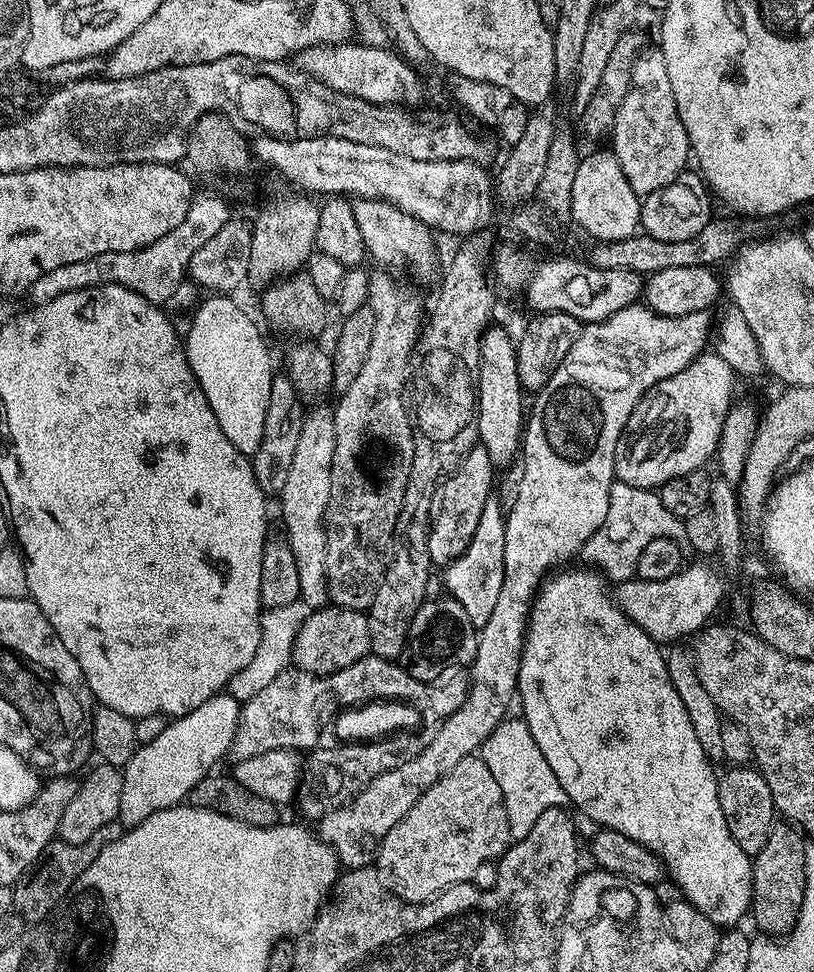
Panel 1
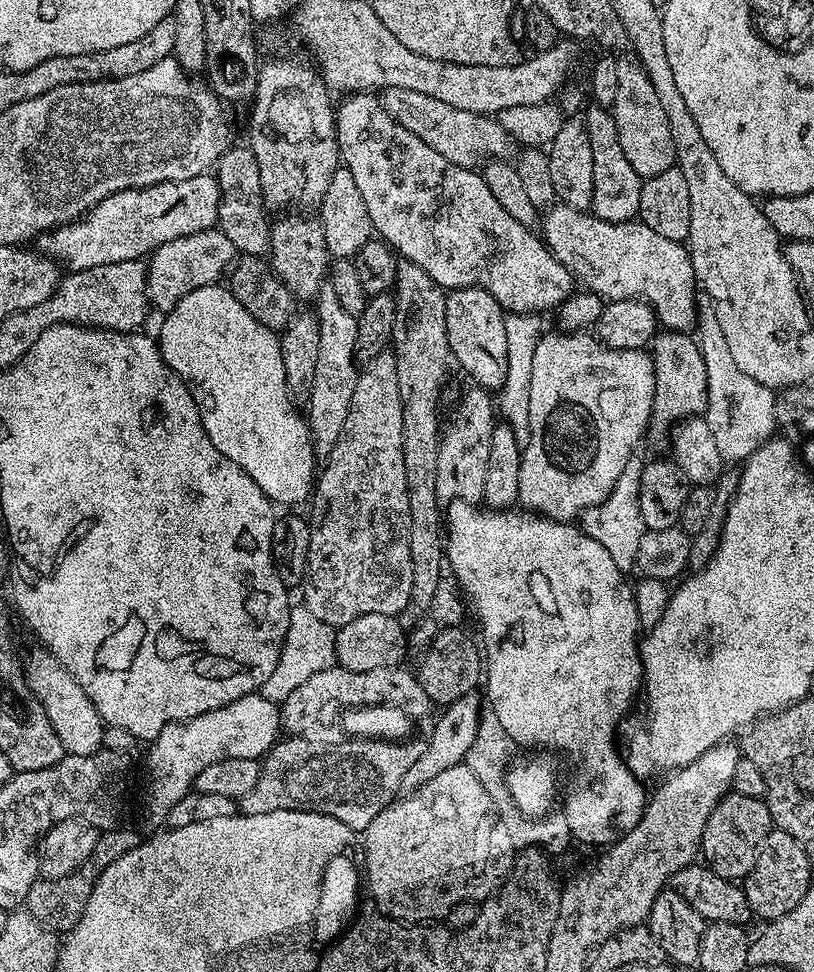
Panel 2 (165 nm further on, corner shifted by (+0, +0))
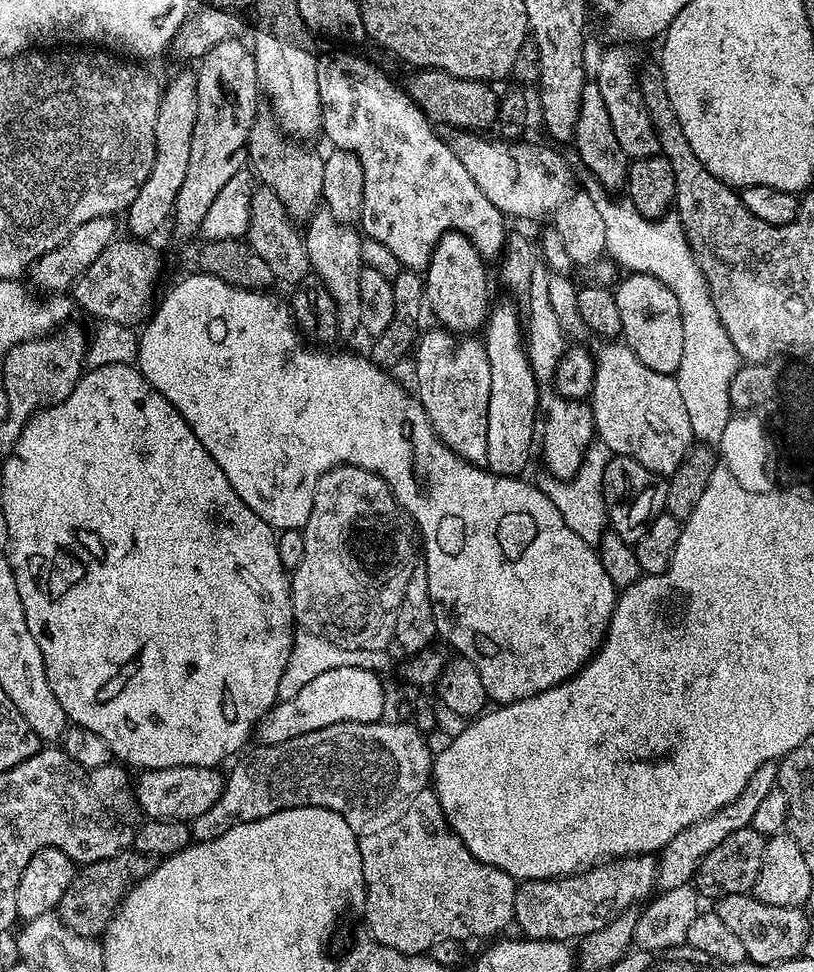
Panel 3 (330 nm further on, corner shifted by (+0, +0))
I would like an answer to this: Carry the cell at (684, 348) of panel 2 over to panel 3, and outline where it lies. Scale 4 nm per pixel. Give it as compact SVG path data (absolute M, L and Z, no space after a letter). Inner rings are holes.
M633 272L625 275L620 285L615 285L618 314L622 314L622 340L652 370L671 376L678 370L678 362L682 362L682 310L678 310L678 298L674 298L674 290L658 278L650 274Z

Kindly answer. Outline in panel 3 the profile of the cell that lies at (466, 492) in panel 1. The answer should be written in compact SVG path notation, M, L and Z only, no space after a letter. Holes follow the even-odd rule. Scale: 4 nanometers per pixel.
M433 327L433 332L425 331L419 337L414 348L416 354L416 388L415 395L420 405L426 410L428 421L433 430L439 434L440 441L458 458L471 464L486 465L486 418L490 410L490 362L483 343L475 335L457 334L443 327Z

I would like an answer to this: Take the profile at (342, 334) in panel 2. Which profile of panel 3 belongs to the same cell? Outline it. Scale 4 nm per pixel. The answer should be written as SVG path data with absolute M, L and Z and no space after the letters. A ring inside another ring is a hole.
M317 210L306 222L302 235L306 254L312 263L311 271L319 276L320 281L326 286L336 307L341 333L357 331L362 318L362 301L358 299L358 278L360 269L364 267L360 245L361 233L353 225L338 222L334 214L327 210Z

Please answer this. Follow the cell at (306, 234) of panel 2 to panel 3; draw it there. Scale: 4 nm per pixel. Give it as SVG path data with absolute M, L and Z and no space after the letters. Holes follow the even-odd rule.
M257 111L256 121L248 139L247 163L253 164L251 167L259 183L265 188L274 190L274 194L278 194L288 215L297 222L307 222L321 203L324 156L321 153L311 152L308 147L307 143L286 135L280 129L277 120L272 117L271 111Z

